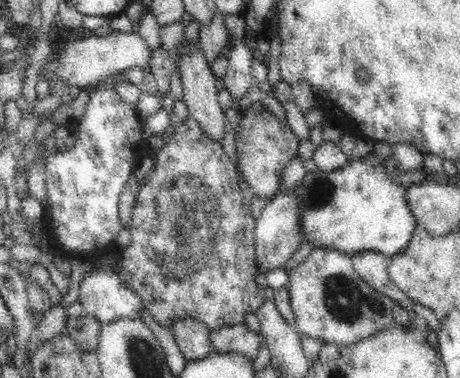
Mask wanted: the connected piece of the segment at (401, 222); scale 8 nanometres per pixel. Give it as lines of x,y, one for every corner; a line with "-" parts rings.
374,155
352,158
347,166
333,172
309,172
297,188
302,199
301,224
306,241
348,255
362,250
375,250
389,257
401,253
410,246
418,228
406,198
407,188
390,177
384,159

